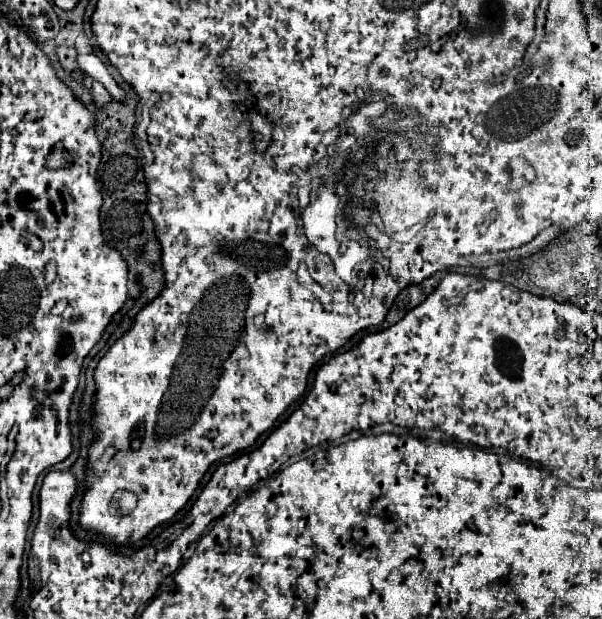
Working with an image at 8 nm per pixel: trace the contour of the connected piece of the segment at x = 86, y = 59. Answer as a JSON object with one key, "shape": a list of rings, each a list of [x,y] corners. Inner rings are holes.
{"shape":[[[77,54],[77,64],[83,72],[87,72],[87,76],[91,76],[95,82],[101,82],[115,100],[123,100],[125,98],[125,92],[117,86],[117,82],[113,80],[113,76],[107,72],[105,64],[93,56],[93,54]]]}

